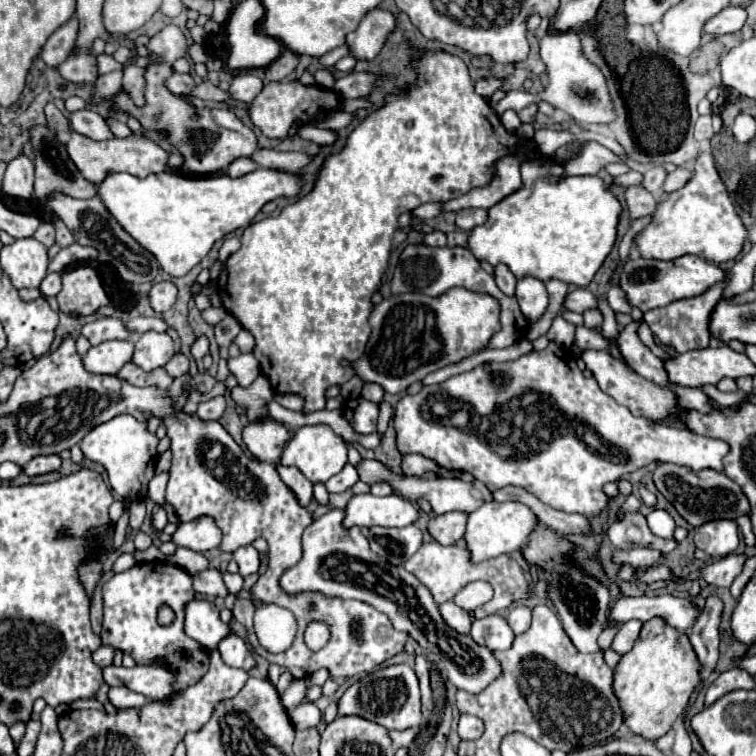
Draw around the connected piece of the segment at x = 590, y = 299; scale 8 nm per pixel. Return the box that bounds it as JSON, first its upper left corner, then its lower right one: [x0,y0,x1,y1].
[562,289,596,313]

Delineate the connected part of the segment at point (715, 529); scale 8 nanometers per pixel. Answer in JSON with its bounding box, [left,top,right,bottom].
[694,519,738,559]

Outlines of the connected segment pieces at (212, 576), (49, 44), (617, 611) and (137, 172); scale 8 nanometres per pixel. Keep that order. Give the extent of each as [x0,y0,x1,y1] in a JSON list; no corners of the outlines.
[[192,569,228,597],[40,17,78,67],[608,595,700,631],[68,133,168,183]]

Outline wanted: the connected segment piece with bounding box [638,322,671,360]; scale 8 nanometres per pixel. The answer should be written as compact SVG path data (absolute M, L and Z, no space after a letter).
M645 322L639 327L638 336L644 345L646 345L658 358L665 360L671 357L668 352L656 344L654 341L654 335Z

